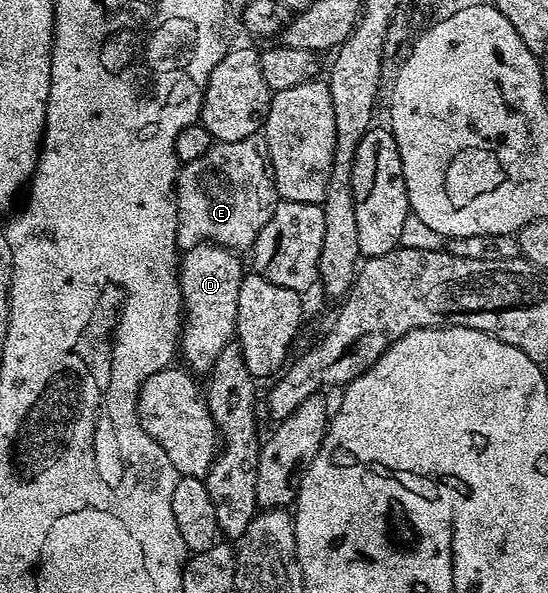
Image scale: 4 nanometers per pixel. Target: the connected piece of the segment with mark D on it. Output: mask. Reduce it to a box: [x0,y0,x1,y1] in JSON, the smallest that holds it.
[177,245,245,374]

